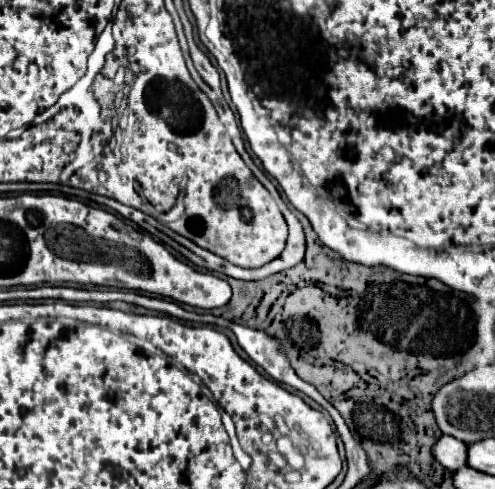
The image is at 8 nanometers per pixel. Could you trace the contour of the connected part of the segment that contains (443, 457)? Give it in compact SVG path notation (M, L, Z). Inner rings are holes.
M442 435L442 437L436 441L432 453L434 453L434 457L438 459L438 463L442 463L446 469L458 471L458 469L466 467L468 445L466 445L464 441L458 441L456 437Z

